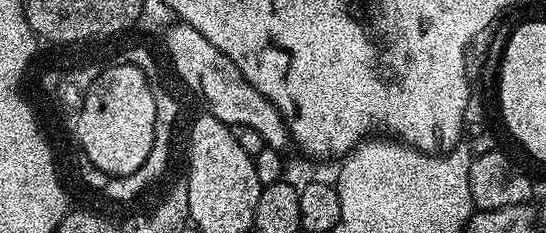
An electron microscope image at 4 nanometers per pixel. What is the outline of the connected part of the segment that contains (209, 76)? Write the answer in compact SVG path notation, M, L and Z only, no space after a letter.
M183 21L171 25L165 34L166 50L170 53L170 62L174 65L175 72L206 101L205 109L213 118L219 118L229 127L247 125L256 129L265 145L274 150L285 151L286 145L291 145L290 131L286 129L282 113L242 75L240 68L236 68L236 64L228 60L224 52L220 52L220 48L216 48L216 44L200 36L196 28Z

